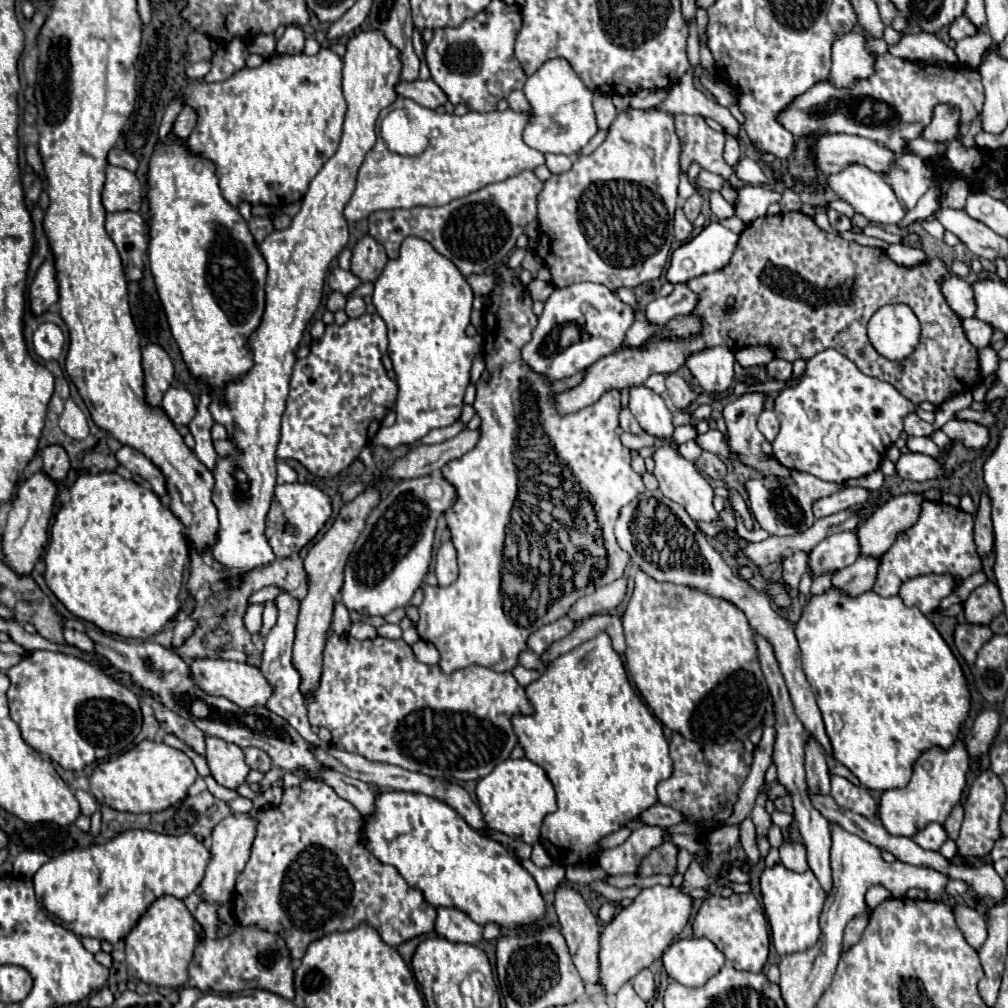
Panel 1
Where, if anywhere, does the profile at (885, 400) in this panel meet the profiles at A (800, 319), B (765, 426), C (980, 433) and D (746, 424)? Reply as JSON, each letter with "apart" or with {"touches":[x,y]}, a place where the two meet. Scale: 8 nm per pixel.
{"A":{"touches":[865,373]},"B":{"touches":[779,425]},"C":"apart","D":{"touches":[781,463]}}

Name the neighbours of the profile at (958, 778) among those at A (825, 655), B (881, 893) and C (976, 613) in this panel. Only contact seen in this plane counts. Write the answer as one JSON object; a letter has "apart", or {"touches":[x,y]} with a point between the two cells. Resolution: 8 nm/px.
{"A":{"touches":[917,758]},"B":"apart","C":"apart"}

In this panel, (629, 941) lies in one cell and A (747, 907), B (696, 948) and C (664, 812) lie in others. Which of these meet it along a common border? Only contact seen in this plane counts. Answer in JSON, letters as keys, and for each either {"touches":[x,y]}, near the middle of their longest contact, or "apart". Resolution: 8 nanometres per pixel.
{"A":{"touches":[692,915]},"B":{"touches":[667,947]},"C":"apart"}

